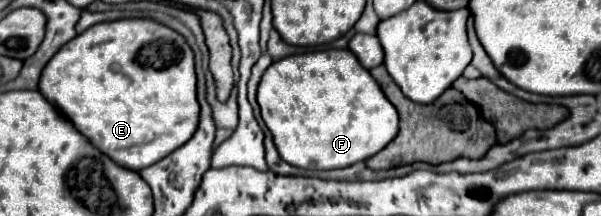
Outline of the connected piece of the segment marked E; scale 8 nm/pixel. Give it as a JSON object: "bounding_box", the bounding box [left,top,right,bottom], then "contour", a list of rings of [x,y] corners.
{"bounding_box":[38,18,200,170],"contour":[[[126,18],[104,22],[78,34],[56,52],[40,76],[38,90],[102,154],[124,168],[142,170],[180,148],[192,138],[198,126],[200,104],[196,100],[196,72],[192,70],[192,58],[194,54],[186,40],[172,28],[154,20]]]}

